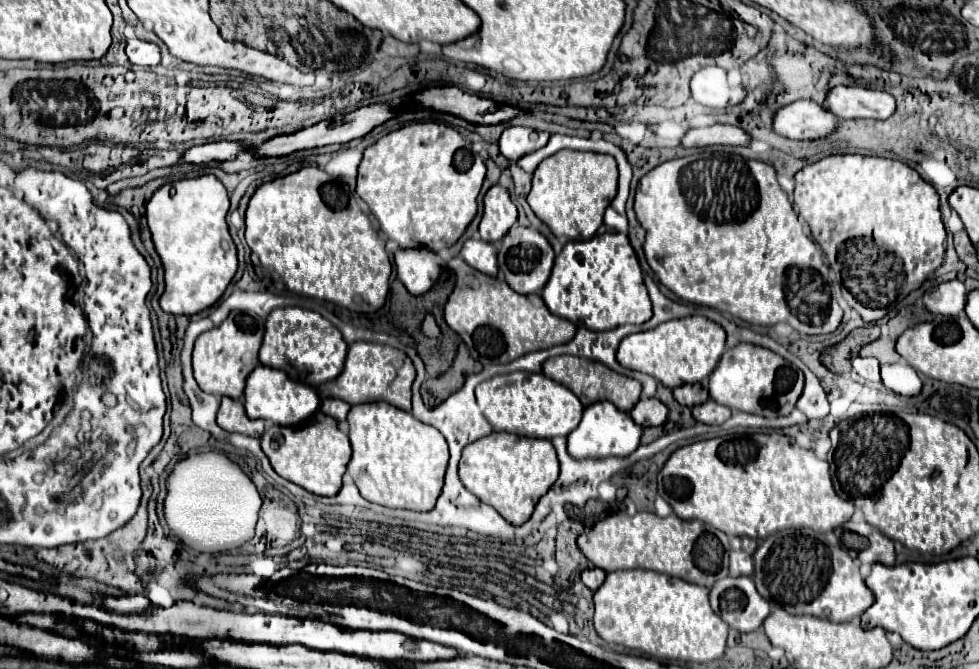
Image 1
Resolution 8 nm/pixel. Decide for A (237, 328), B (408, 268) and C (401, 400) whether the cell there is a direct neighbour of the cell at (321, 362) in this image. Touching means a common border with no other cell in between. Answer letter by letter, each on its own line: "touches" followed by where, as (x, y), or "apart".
A: touches (261, 341)
B: apart
C: touches (340, 372)

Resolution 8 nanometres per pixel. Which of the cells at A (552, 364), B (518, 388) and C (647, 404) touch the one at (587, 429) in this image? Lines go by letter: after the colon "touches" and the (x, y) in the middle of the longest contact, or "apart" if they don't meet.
A: touches (608, 401)
B: touches (578, 424)
C: touches (635, 421)

